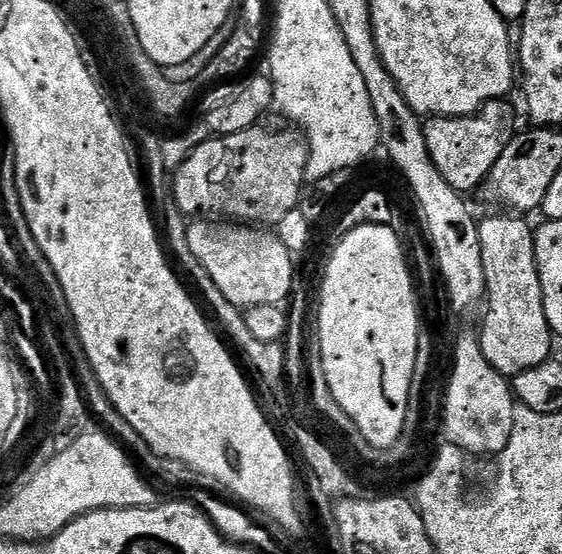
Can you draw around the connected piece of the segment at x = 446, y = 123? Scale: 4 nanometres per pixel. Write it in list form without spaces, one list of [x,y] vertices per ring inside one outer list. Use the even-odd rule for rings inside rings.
[[[510,100],[490,102],[469,118],[430,118],[425,128],[428,150],[440,176],[456,191],[477,191],[515,136],[514,106]]]

